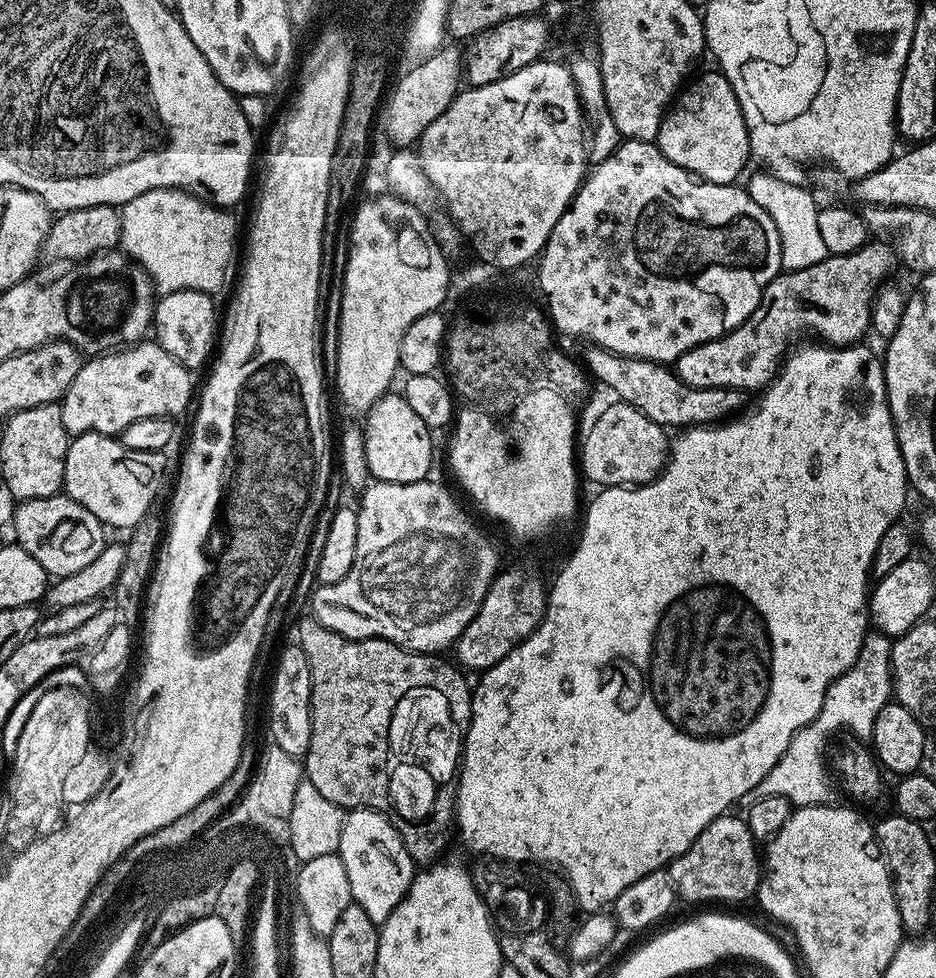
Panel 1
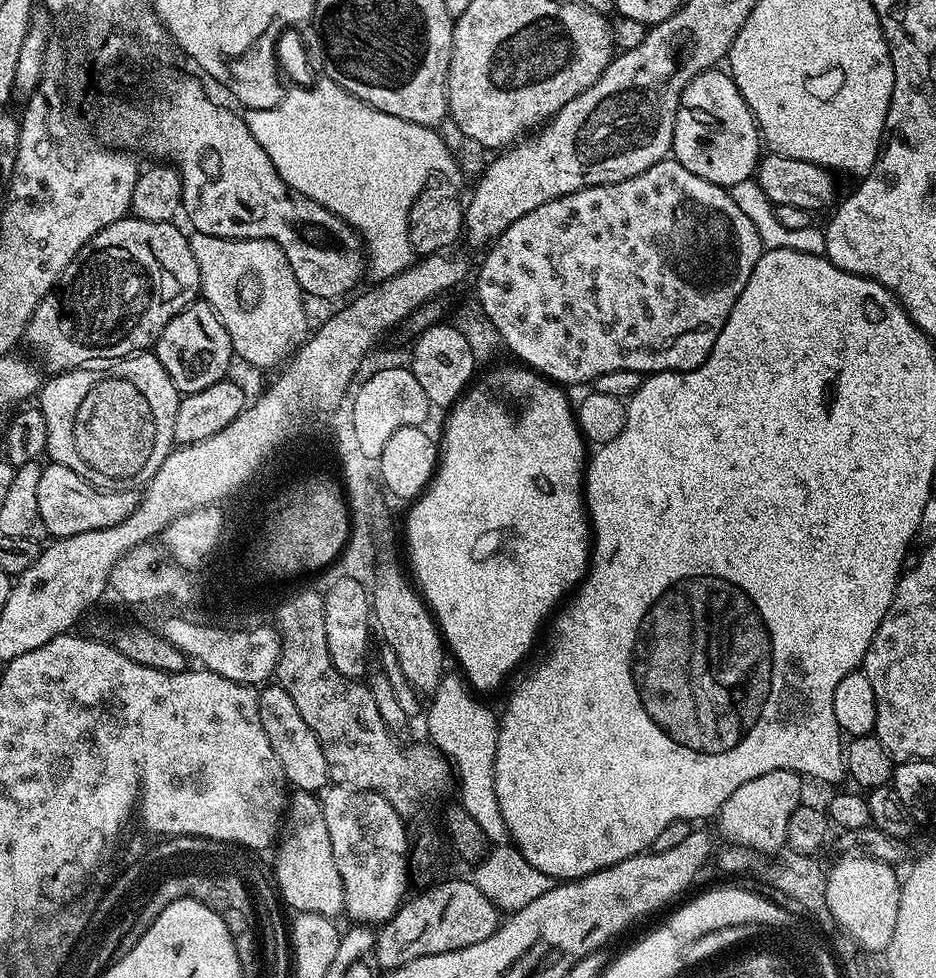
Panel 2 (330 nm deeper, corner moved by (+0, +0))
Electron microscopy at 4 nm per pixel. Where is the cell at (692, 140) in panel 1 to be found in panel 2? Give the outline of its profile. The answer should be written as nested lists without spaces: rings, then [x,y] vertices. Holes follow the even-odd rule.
[[[715,66],[685,86],[674,122],[671,155],[690,174],[730,189],[755,173],[762,159],[762,137],[738,86],[727,71],[720,70]]]

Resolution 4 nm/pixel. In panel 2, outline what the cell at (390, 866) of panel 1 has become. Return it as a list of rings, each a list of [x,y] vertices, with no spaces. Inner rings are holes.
[[[329,785],[321,795],[323,806],[323,817],[326,821],[326,828],[330,835],[330,844],[334,848],[334,860],[338,864],[338,874],[342,877],[344,912],[352,916],[352,920],[357,923],[381,924],[391,919],[398,911],[405,896],[406,884],[408,882],[408,868],[410,869],[410,838],[406,836],[405,819],[377,792],[372,792],[363,788],[352,788],[344,785]]]

